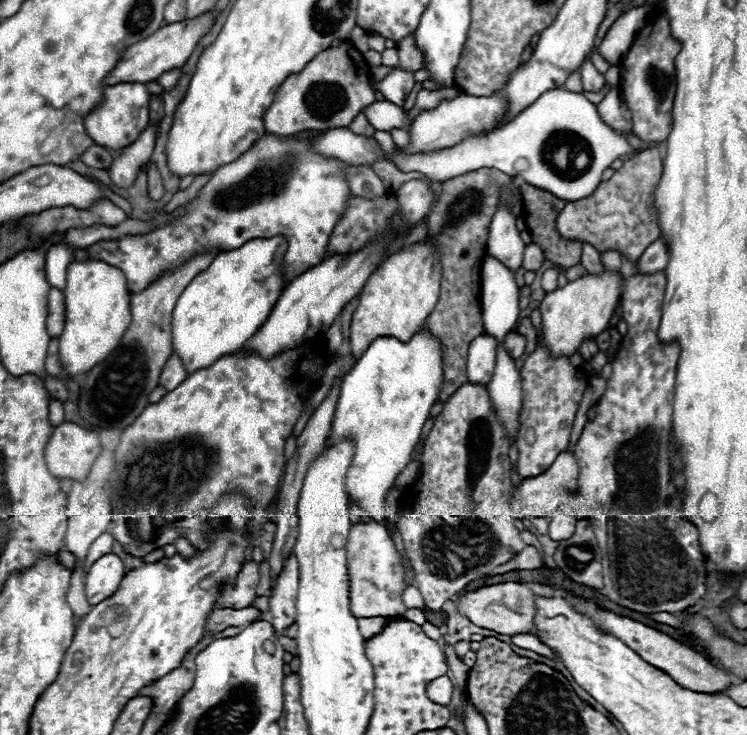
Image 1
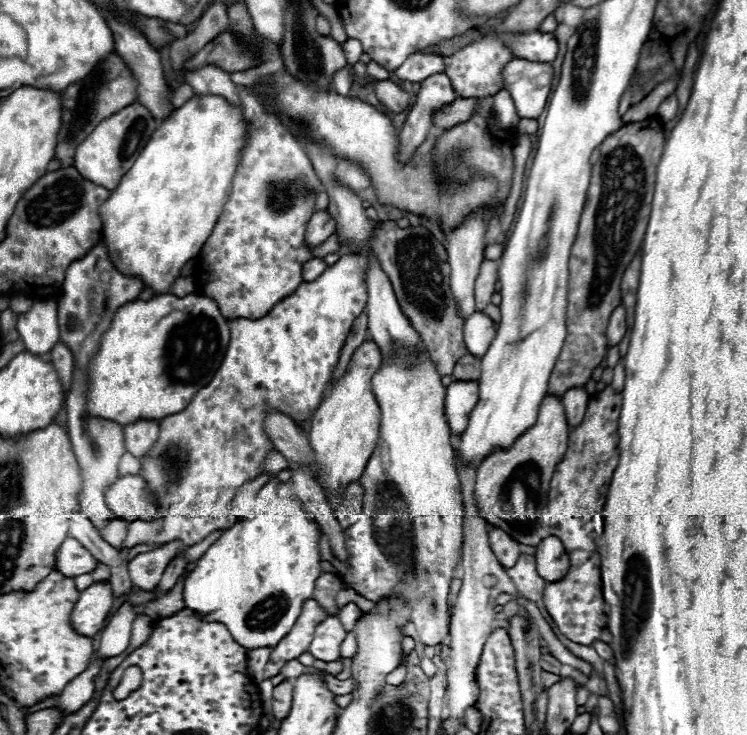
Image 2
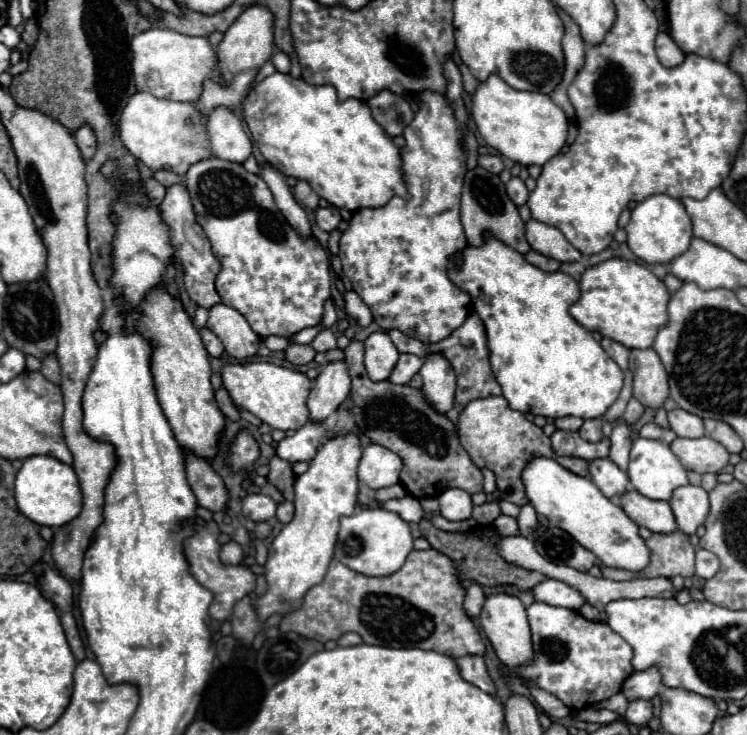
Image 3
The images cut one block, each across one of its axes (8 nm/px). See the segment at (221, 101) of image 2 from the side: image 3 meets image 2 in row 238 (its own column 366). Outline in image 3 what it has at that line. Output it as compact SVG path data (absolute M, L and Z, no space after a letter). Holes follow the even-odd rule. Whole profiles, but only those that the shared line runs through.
M274 72L258 82L244 100L244 120L264 160L284 176L306 180L336 208L350 212L384 206L392 196L406 196L400 150L372 120L366 102L338 100L336 88L312 86L302 78Z

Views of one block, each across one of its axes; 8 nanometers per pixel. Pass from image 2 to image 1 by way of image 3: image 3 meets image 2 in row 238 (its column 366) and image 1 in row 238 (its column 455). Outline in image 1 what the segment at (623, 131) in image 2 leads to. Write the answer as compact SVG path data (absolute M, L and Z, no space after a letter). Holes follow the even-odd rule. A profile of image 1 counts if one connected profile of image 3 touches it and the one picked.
M658 148L638 150L636 156L624 160L622 168L614 172L608 182L602 182L594 194L566 202L556 218L556 230L566 240L592 244L600 254L616 250L628 260L636 262L642 252L660 238L652 196L662 176L662 156Z

